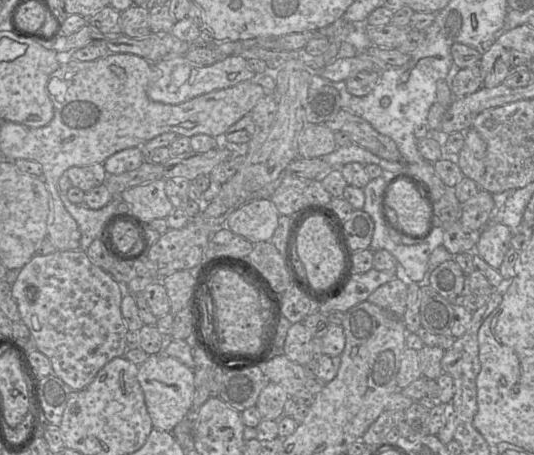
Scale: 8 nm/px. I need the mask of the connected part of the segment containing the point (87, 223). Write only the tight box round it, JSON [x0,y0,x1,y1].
[60,193,120,252]

